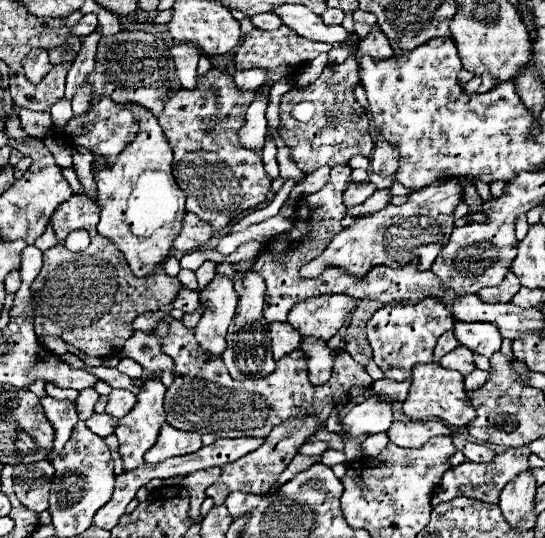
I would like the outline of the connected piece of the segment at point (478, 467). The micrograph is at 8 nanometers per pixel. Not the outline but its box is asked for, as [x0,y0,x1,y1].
[430,446,528,508]

